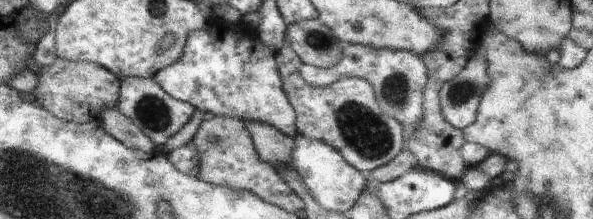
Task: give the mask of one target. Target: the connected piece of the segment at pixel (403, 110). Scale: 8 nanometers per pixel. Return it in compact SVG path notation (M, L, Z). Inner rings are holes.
M351 45L344 50L342 59L328 69L311 65L300 68L301 76L310 85L328 87L339 79L355 77L365 79L375 89L380 107L405 128L405 143L409 142L422 127L424 119L423 94L428 84L428 69L417 54L389 49L377 50L367 45Z

